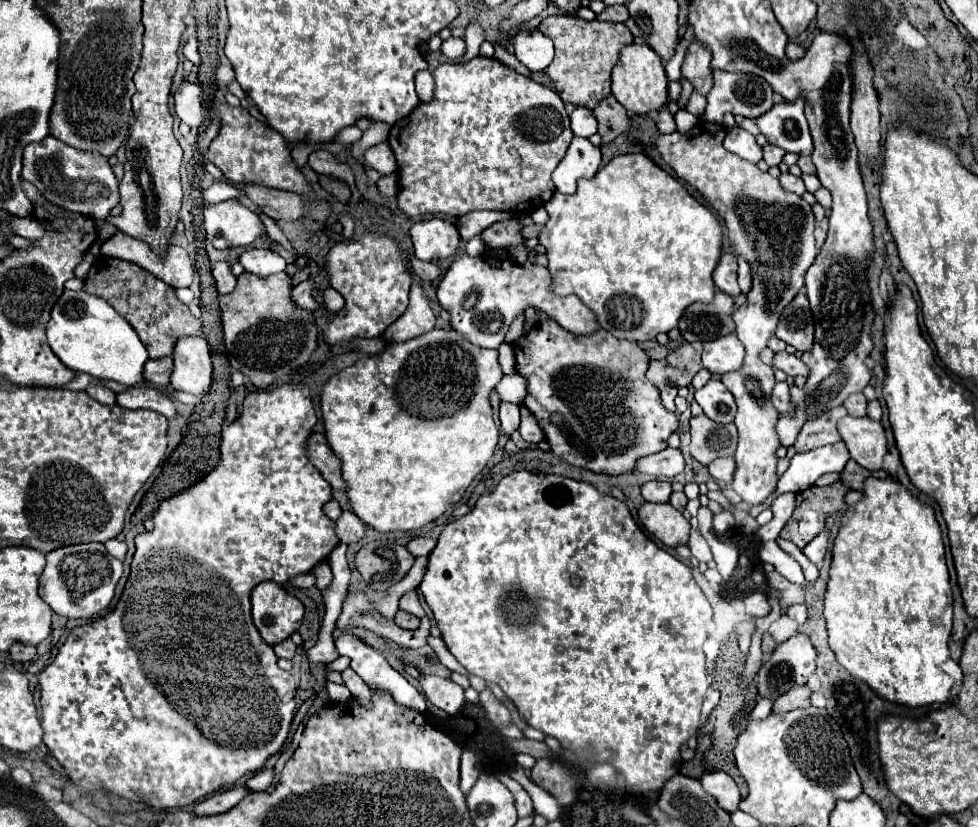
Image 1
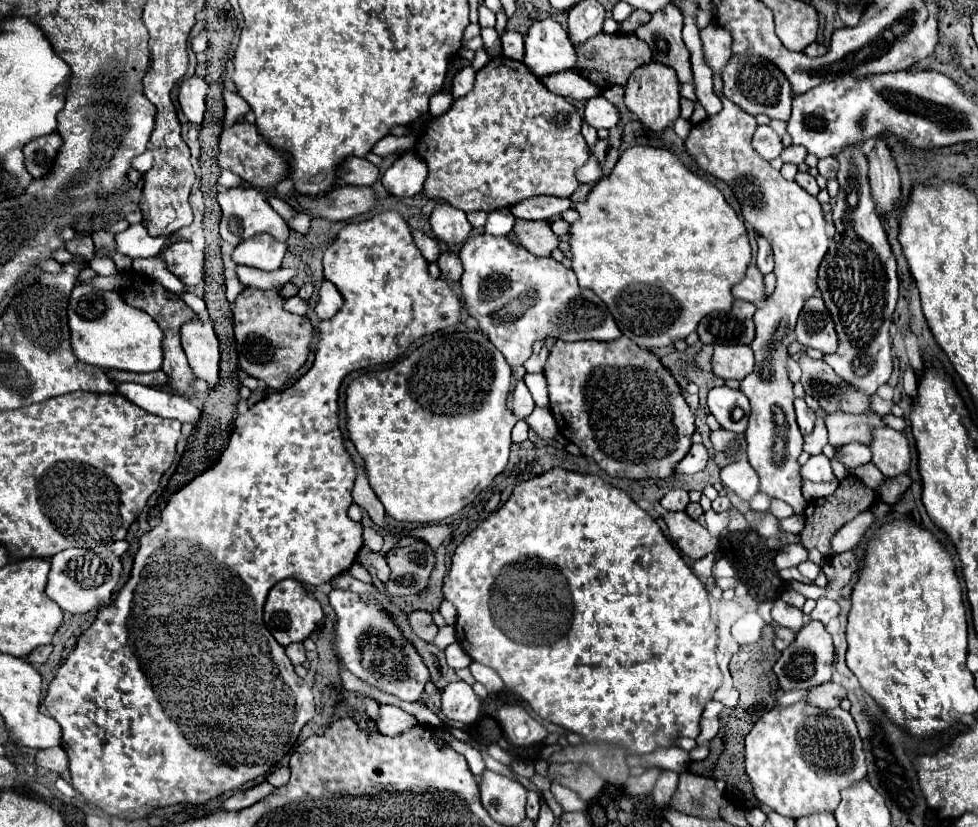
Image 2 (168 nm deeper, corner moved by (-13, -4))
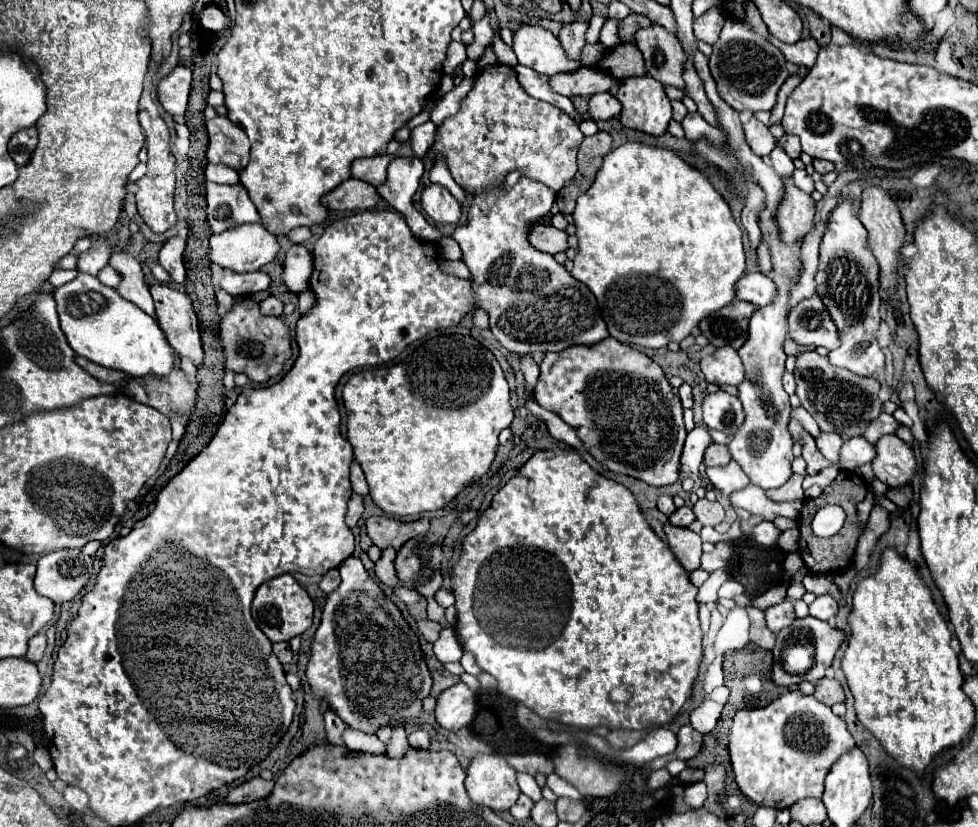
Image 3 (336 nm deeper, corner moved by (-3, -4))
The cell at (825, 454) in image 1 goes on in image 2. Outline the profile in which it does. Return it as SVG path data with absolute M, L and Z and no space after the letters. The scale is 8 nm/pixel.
M846 444L840 450L836 450L834 460L838 460L840 464L844 464L848 470L868 464L872 460L870 448L866 444Z

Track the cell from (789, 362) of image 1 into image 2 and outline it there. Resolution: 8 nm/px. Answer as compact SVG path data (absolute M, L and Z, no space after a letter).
M802 354L798 364L802 368L800 382L806 394L816 398L826 412L870 412L870 400L862 394L854 394L854 390L850 390L850 386L846 386L842 378L836 378L834 370L824 360L812 360L806 354Z

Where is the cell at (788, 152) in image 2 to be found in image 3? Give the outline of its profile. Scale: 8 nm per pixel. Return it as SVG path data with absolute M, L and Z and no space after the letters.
M784 134L784 136L782 136L778 142L782 144L782 148L786 150L786 154L788 154L792 160L800 156L802 148L800 148L800 138L798 138L798 136L792 136L792 134Z

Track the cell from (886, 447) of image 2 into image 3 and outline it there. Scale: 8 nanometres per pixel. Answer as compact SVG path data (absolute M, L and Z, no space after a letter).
M884 436L876 444L876 452L878 454L872 462L872 468L876 478L886 486L898 488L908 484L916 476L916 456L912 448L898 436Z

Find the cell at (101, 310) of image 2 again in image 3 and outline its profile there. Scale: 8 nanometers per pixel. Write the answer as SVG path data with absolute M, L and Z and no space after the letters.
M80 272L78 278L54 290L54 300L62 332L76 356L130 376L154 374L164 378L172 372L176 352L168 344L158 322L136 304L124 300L114 288L104 286L96 276Z

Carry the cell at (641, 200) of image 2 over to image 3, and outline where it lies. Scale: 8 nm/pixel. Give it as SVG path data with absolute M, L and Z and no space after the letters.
M640 142L618 146L604 158L594 184L578 198L572 216L578 236L572 276L590 286L612 338L642 348L682 342L702 318L736 298L736 282L746 270L742 230L710 180L674 150Z

